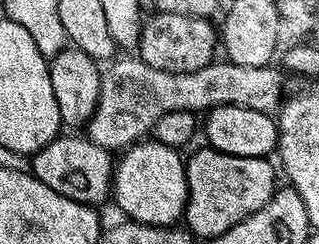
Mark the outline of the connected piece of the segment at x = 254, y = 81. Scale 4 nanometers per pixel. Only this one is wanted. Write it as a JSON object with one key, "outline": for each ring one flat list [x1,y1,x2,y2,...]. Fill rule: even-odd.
{"outline":[[137,56,123,57,126,57,123,61,111,60,107,64,111,65,101,70,100,99,96,103,96,111,84,126,85,136,92,143,111,151,125,150,143,140,153,130,156,119,160,119,160,115,168,115,168,111,188,111,198,115,217,105,239,105,274,115,282,107,284,73,273,64,240,67,240,63,215,59,200,67,200,71,169,73,148,67,148,63]]}

